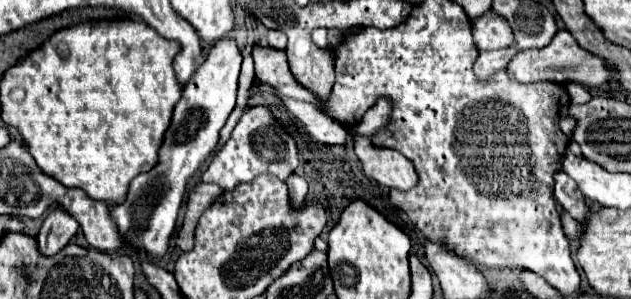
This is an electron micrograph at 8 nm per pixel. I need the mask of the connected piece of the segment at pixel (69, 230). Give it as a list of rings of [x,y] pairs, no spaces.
[[[57,206],[53,212],[49,212],[49,216],[45,218],[39,230],[37,242],[41,246],[41,252],[57,254],[57,250],[67,246],[67,242],[75,236],[77,230],[79,230],[79,222],[73,216],[69,216],[69,212]]]

